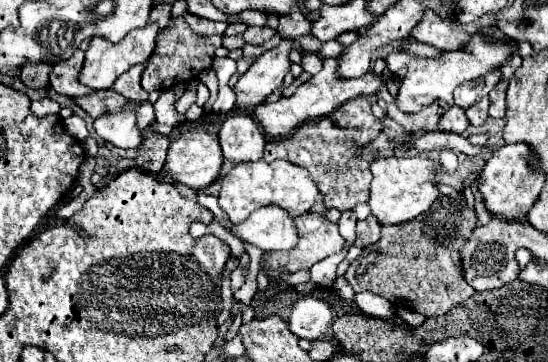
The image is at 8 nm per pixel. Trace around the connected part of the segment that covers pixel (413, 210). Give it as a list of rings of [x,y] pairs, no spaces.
[[[424,154],[414,158],[378,158],[378,162],[372,162],[372,188],[370,188],[370,208],[372,214],[378,218],[382,226],[386,224],[402,224],[408,222],[422,212],[426,212],[432,202],[440,196],[436,188],[436,162],[426,158]]]

